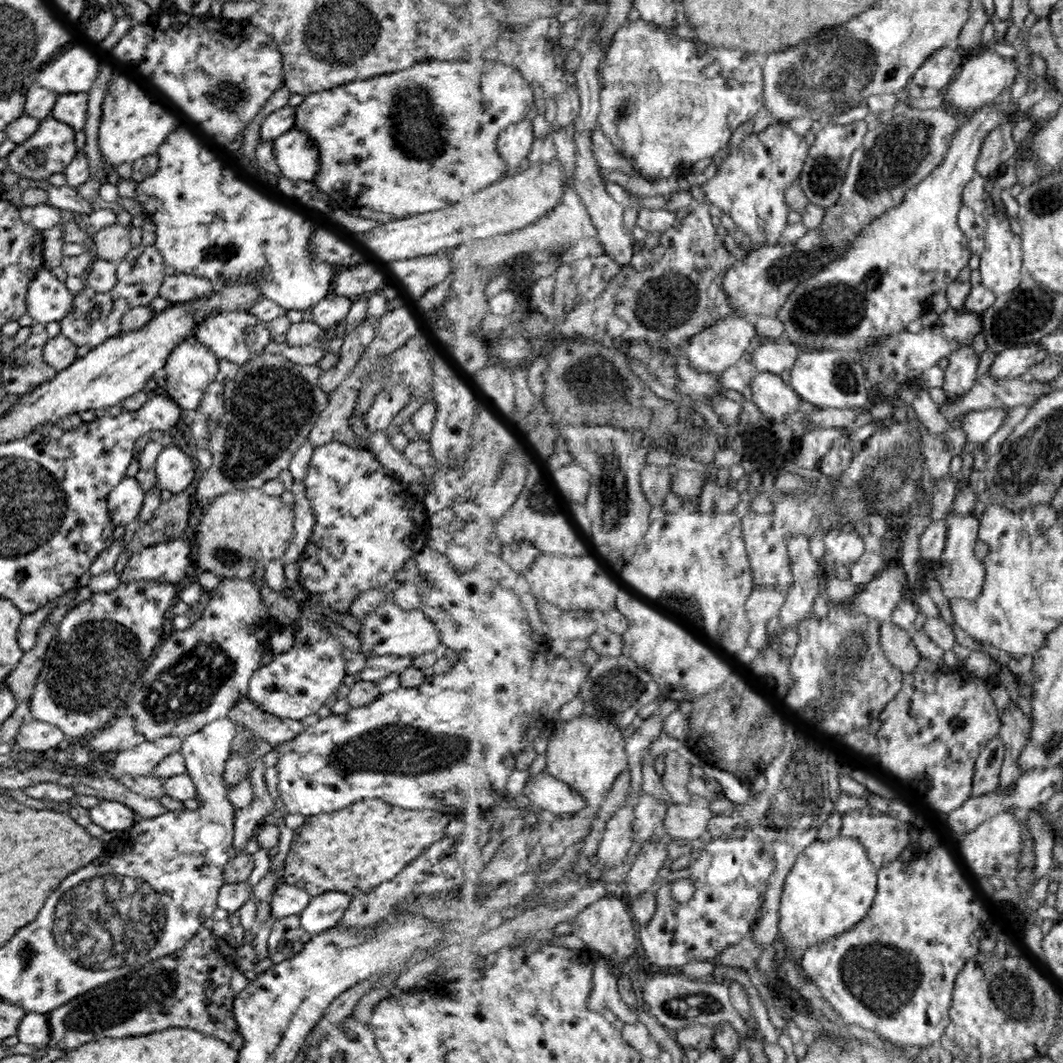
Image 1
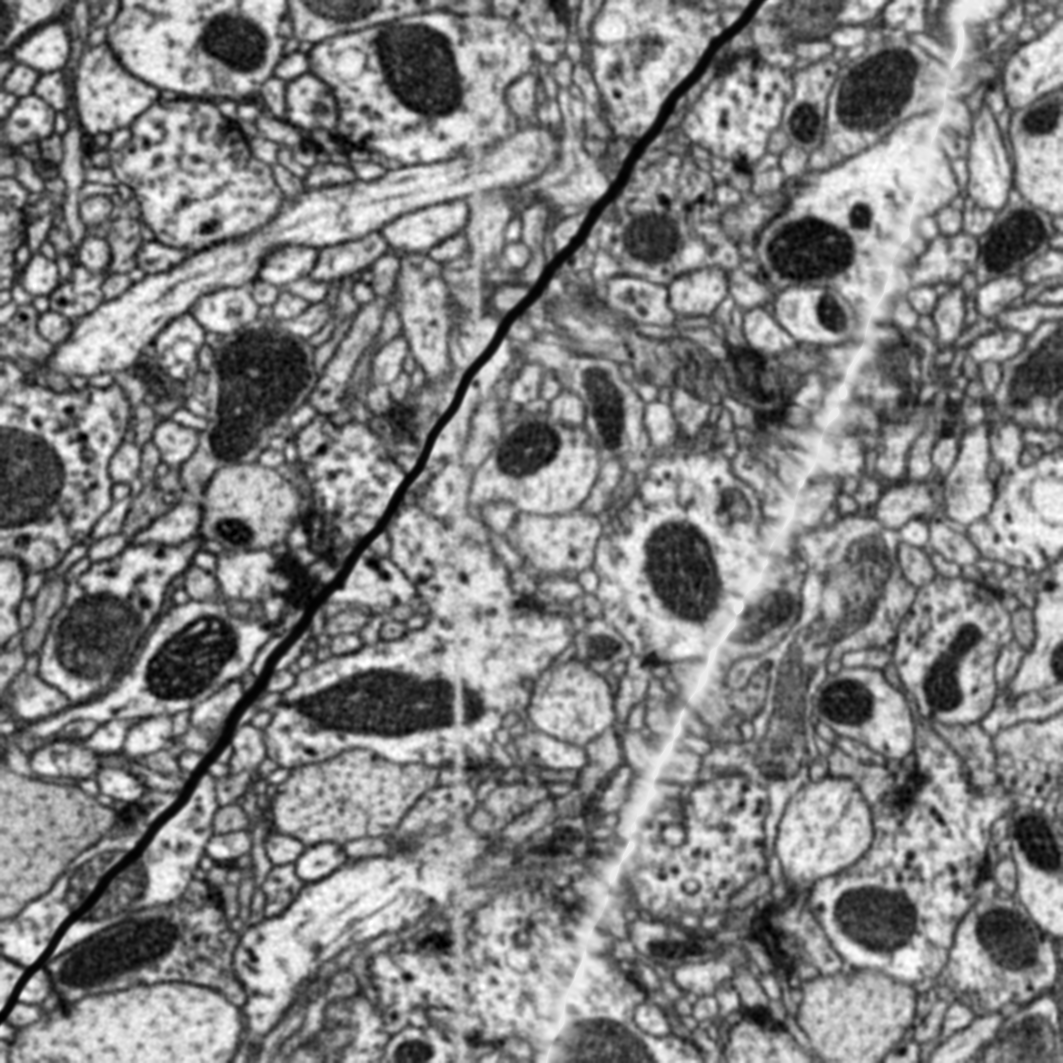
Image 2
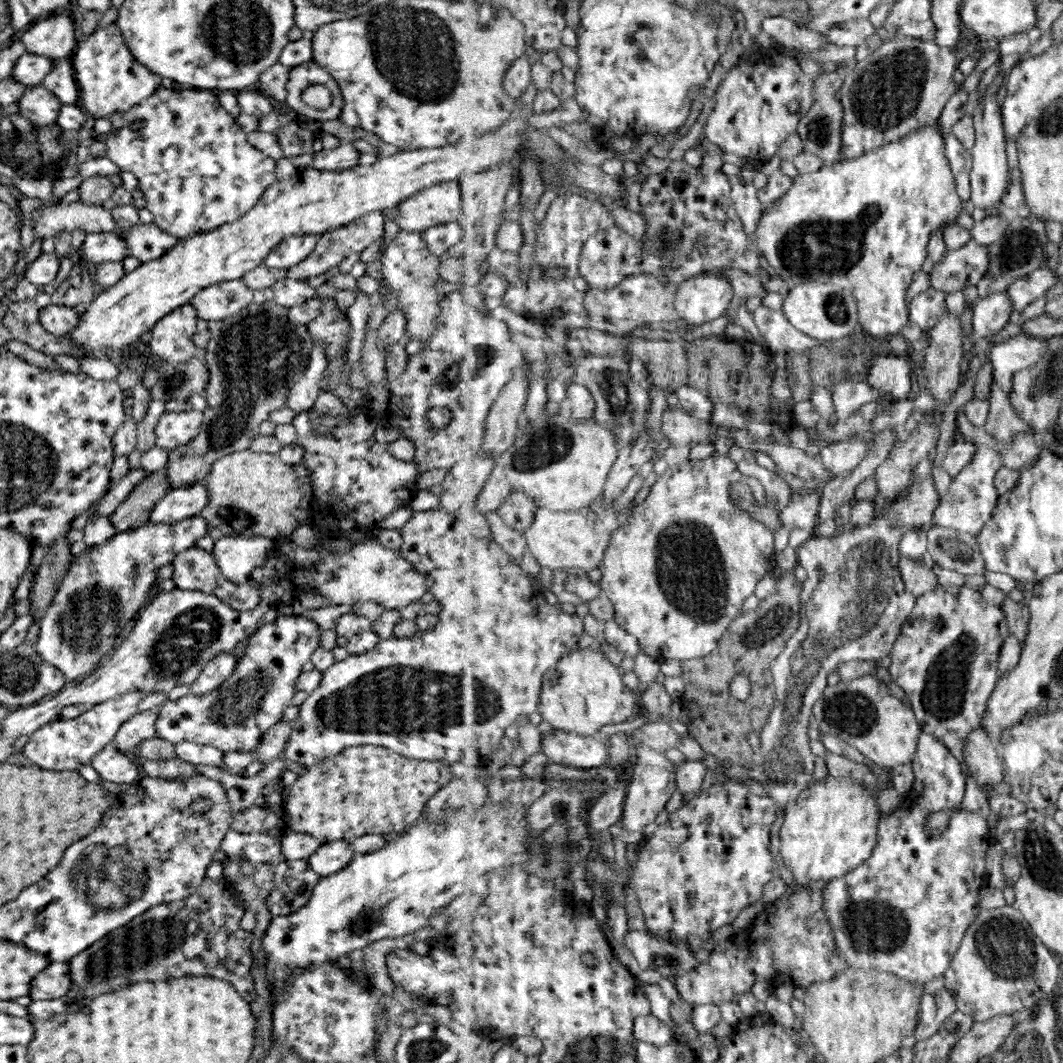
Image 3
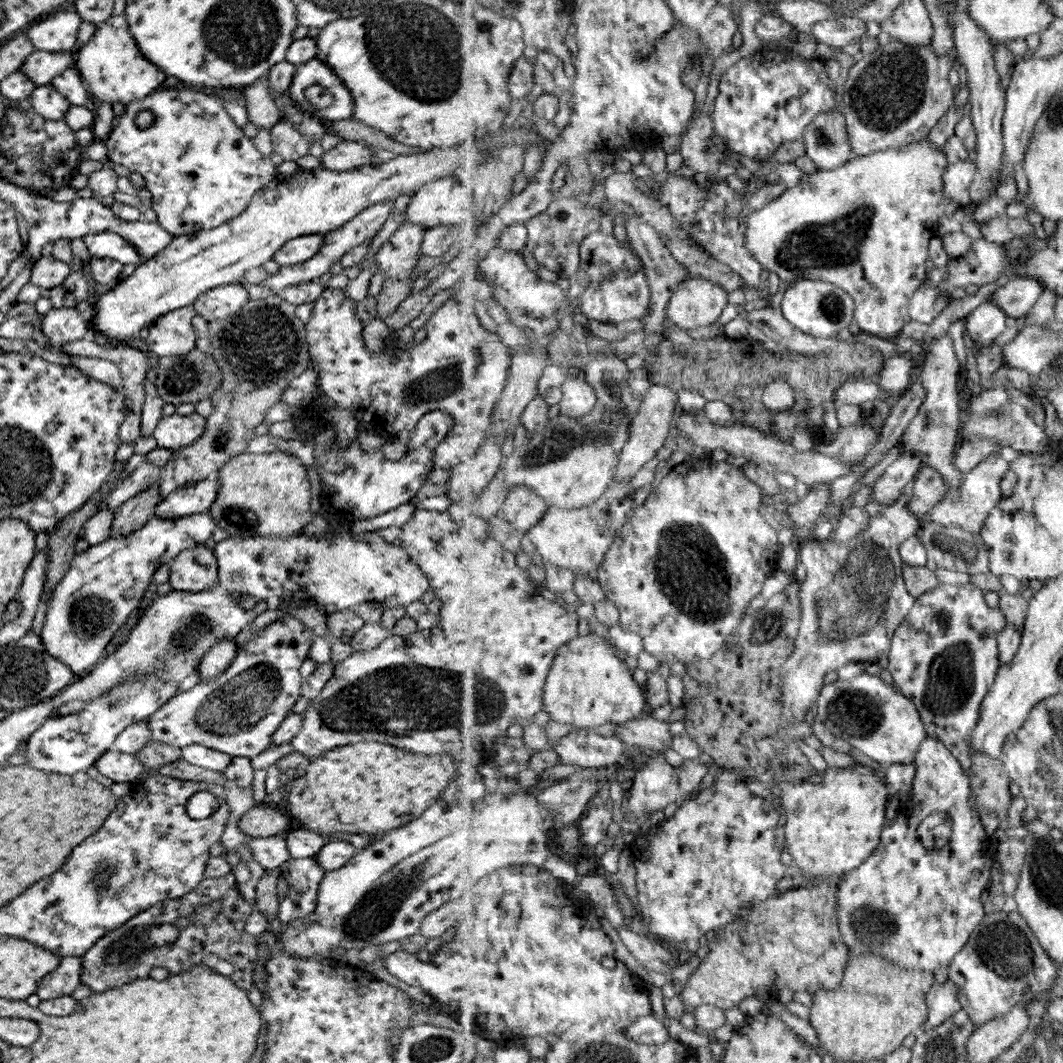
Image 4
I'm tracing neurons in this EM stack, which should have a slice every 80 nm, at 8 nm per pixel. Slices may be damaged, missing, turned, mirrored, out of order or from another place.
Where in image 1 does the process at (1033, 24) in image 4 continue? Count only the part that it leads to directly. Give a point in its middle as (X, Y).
(982, 80)

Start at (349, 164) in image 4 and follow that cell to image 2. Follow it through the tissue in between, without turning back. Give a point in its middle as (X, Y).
(321, 175)

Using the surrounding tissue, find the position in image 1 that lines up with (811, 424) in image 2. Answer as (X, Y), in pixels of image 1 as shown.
(812, 487)

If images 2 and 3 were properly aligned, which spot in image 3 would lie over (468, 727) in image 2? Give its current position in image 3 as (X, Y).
(477, 725)

